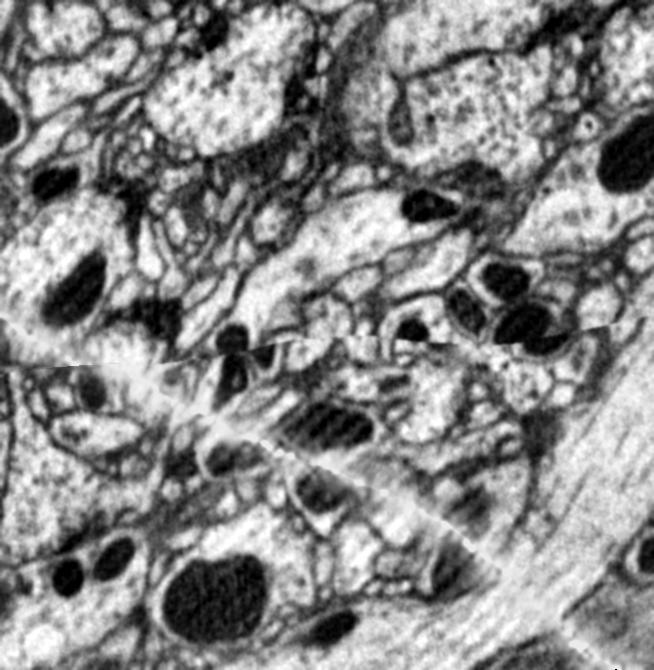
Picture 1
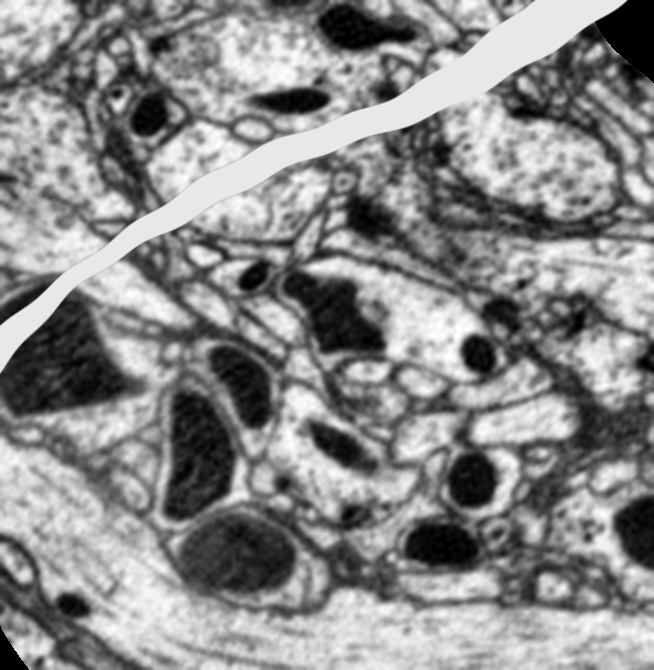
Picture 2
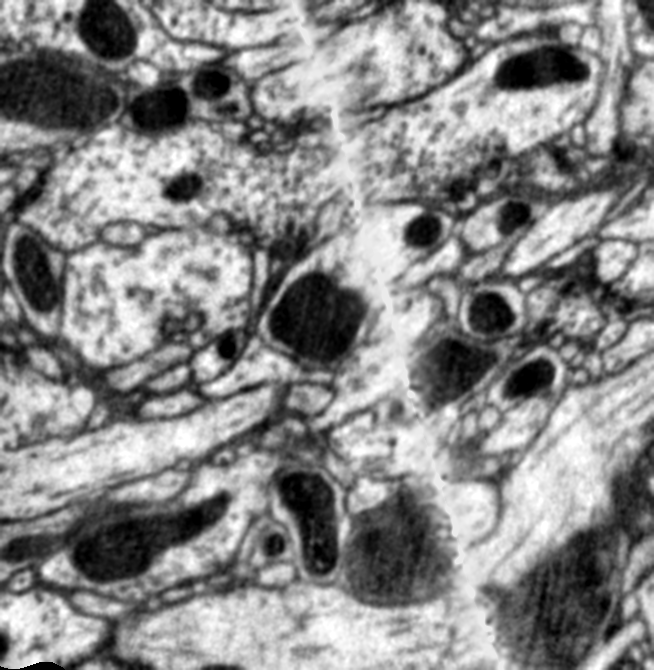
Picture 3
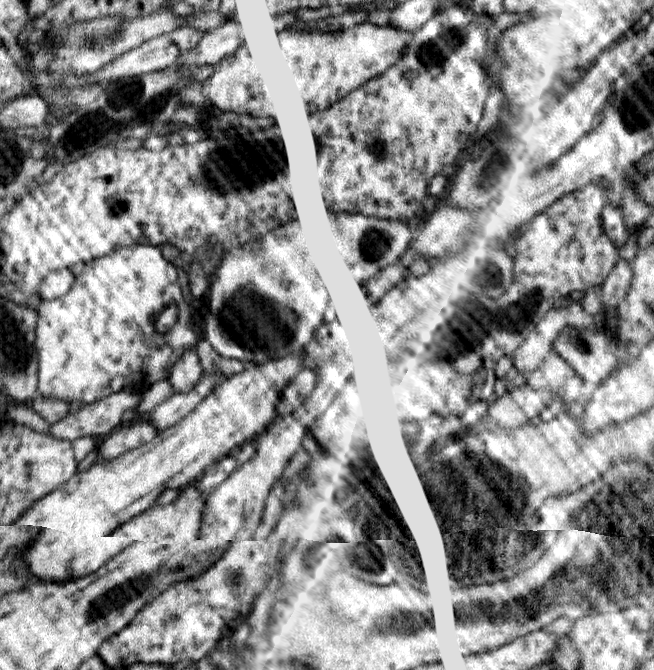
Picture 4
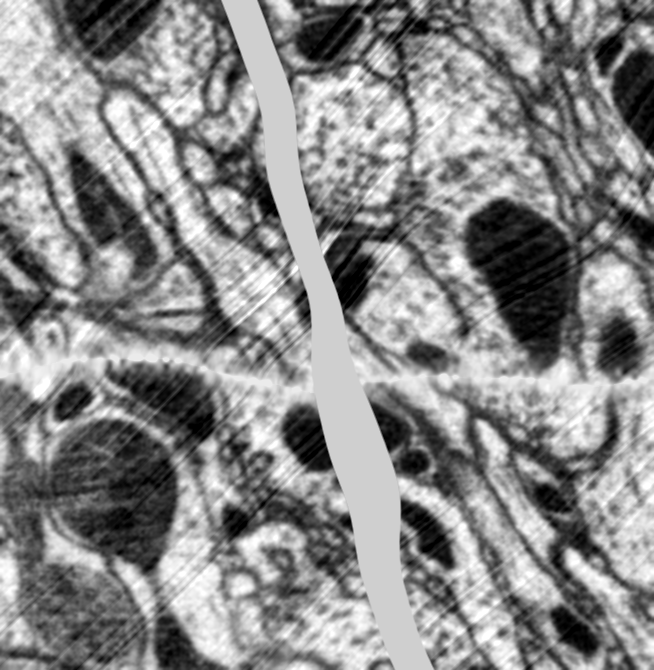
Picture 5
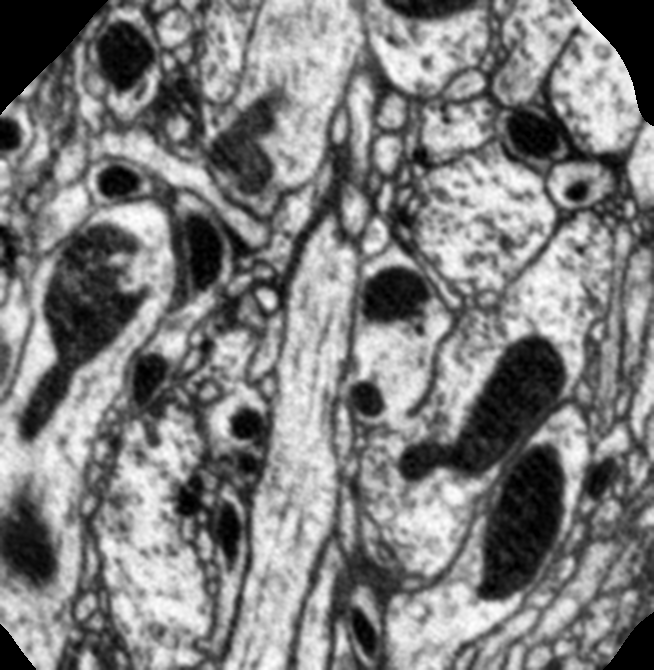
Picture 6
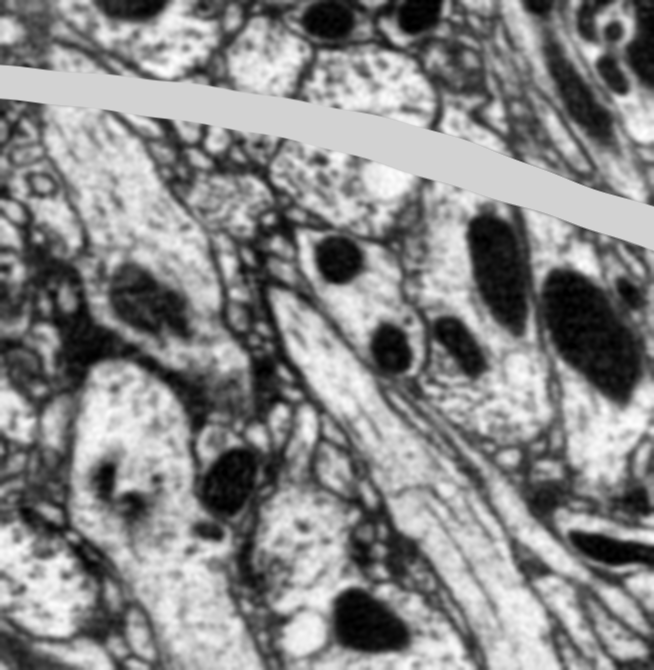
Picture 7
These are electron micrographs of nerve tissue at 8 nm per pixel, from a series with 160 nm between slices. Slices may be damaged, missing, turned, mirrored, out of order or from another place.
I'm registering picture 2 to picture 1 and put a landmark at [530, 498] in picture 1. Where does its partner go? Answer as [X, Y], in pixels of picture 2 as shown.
[282, 602]

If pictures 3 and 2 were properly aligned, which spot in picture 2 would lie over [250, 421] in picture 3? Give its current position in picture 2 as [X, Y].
[224, 340]

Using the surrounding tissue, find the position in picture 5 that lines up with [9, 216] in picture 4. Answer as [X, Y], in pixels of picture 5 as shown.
[449, 28]

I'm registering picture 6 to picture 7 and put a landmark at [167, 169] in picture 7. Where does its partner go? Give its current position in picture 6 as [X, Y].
[345, 108]

